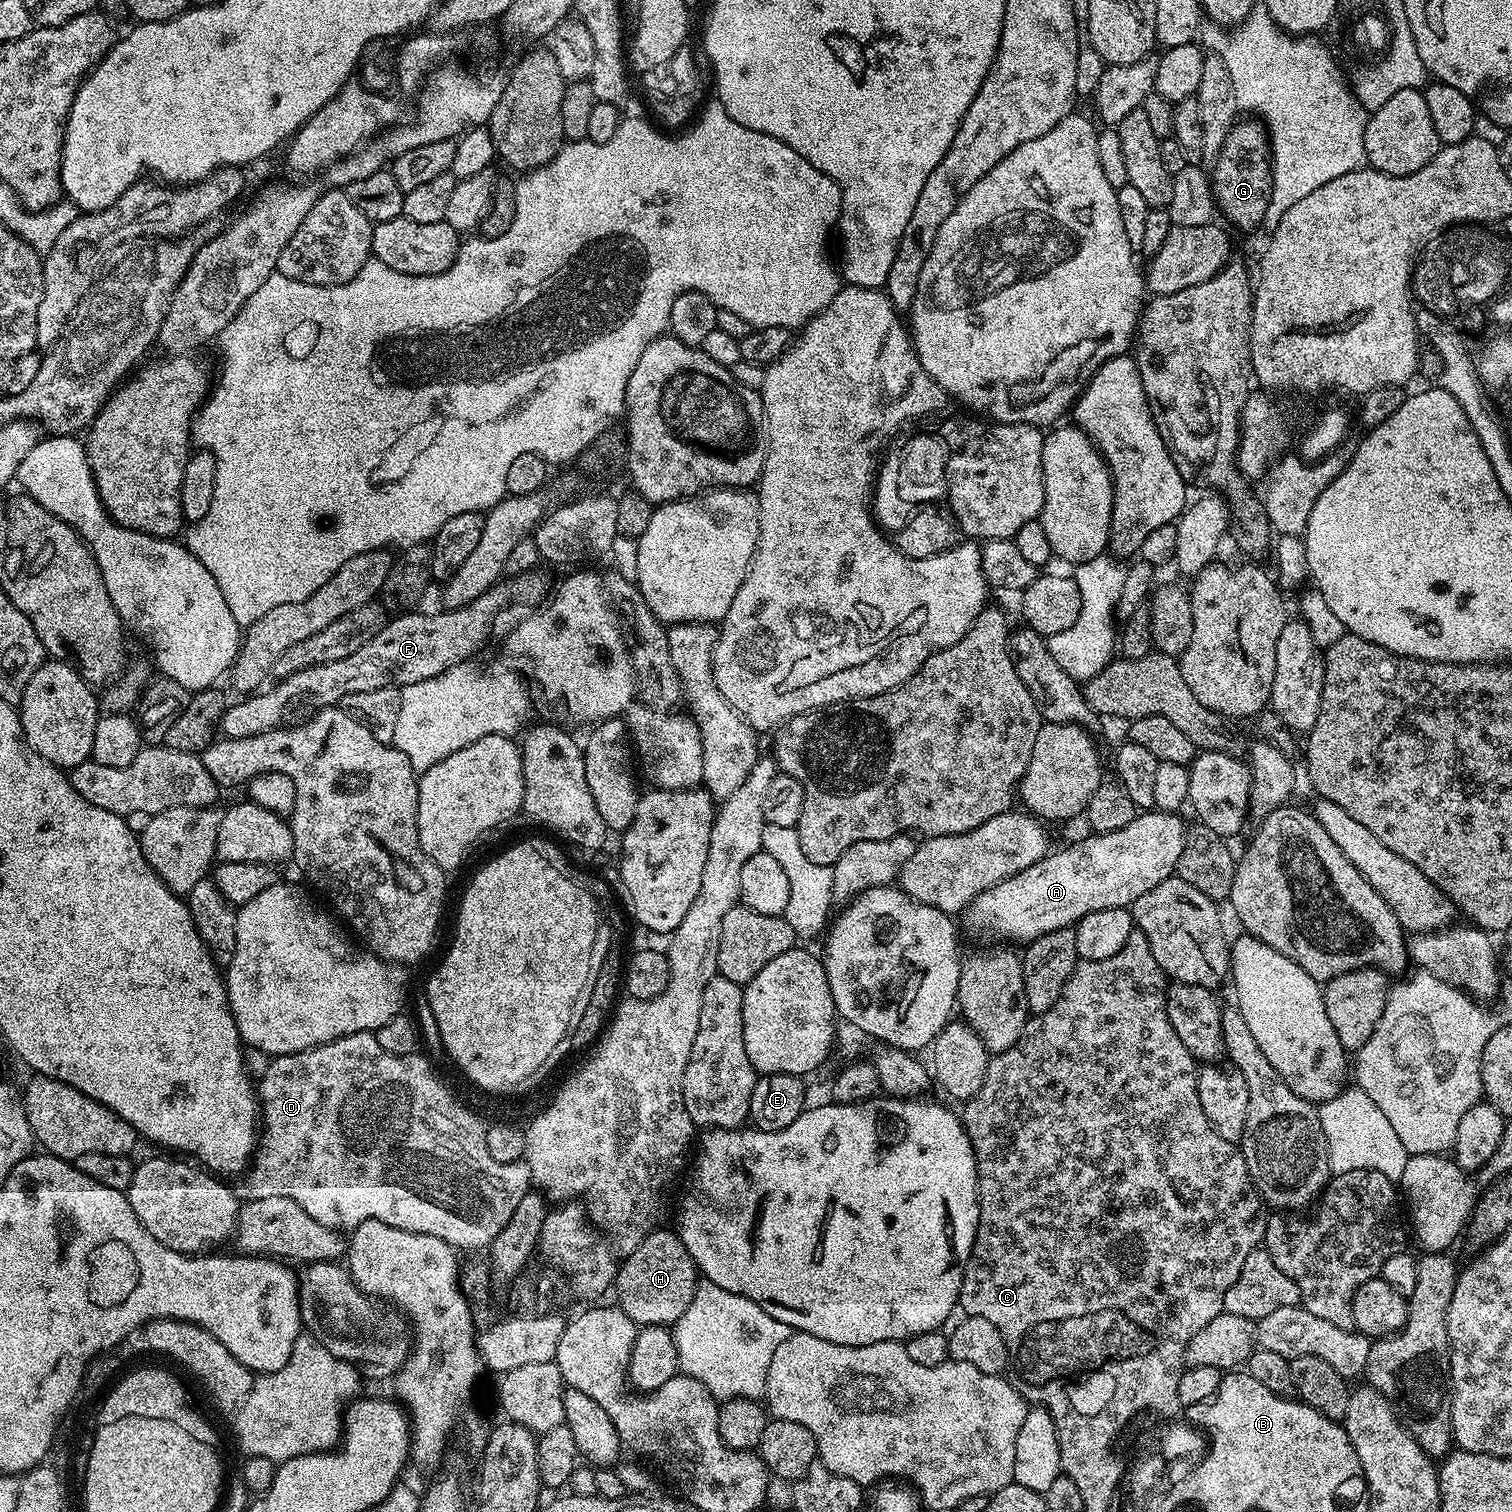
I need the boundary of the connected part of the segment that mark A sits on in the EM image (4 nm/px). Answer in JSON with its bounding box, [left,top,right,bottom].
[962,810,1186,941]

